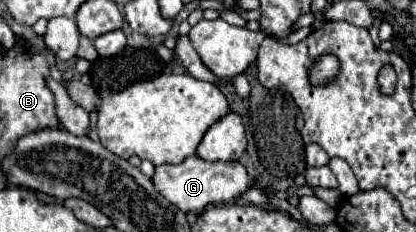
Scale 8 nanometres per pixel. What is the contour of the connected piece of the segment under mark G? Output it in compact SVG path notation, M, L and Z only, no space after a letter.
M193 155L177 165L173 163L157 165L153 183L155 183L155 189L165 199L175 203L181 211L189 213L189 211L203 211L209 203L229 203L237 199L245 189L253 187L253 177L247 173L247 169L241 163L235 163L235 161L209 163Z

